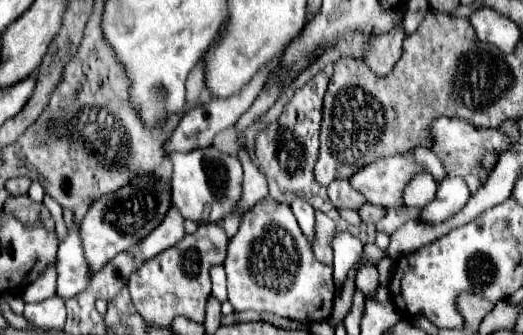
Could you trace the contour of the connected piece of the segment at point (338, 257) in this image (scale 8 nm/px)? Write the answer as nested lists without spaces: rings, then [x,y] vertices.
[[[336,232],[334,238],[330,240],[330,246],[334,252],[334,282],[340,292],[348,270],[360,260],[362,242],[348,232]]]

